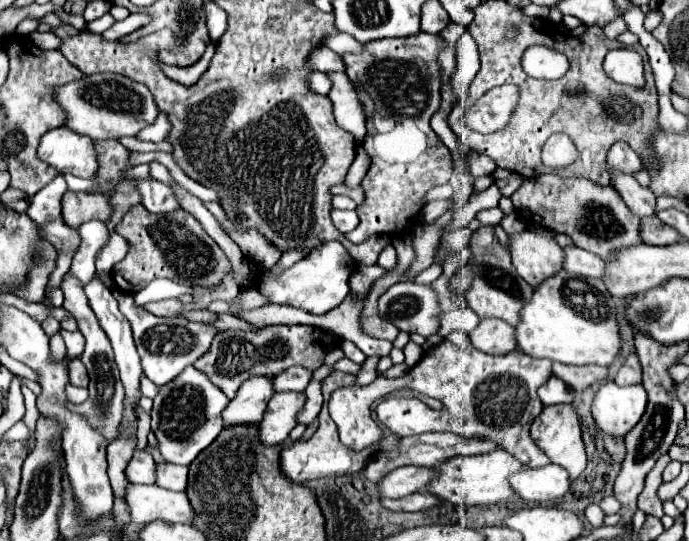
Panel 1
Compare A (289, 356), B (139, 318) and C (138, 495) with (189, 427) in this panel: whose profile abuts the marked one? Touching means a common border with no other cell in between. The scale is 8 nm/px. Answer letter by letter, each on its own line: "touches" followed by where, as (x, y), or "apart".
A: touches (211, 381)
B: touches (176, 376)
C: apart

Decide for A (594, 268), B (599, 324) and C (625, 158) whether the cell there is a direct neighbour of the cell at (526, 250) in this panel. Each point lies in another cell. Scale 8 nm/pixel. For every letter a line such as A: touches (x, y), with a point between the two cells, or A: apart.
A: touches (561, 259)
B: touches (548, 276)
C: apart

